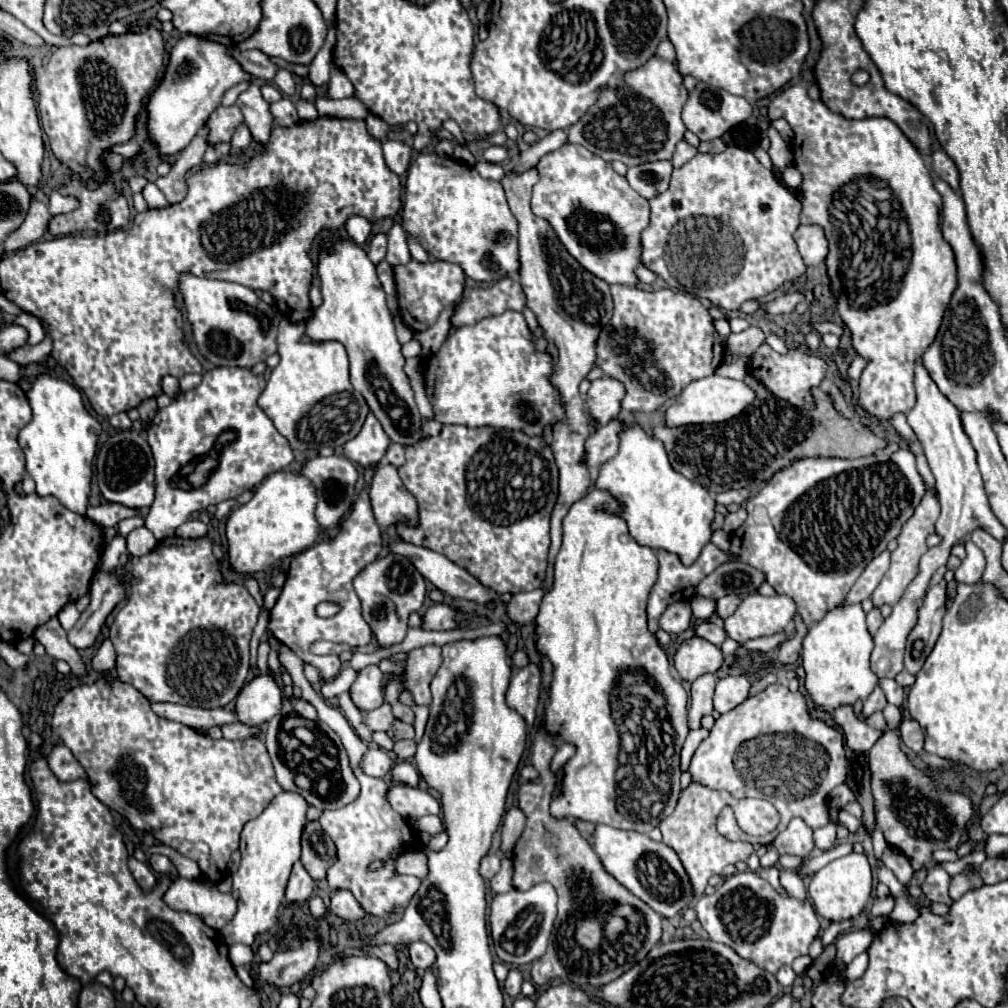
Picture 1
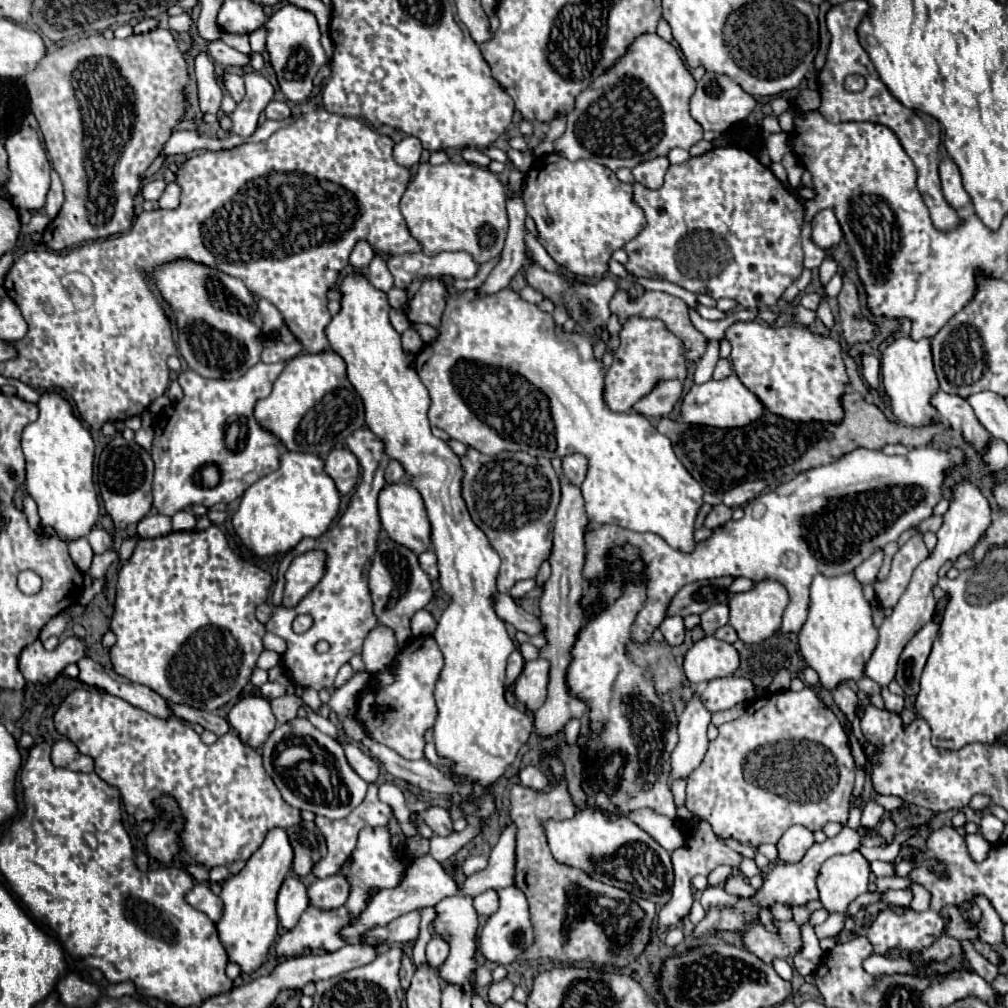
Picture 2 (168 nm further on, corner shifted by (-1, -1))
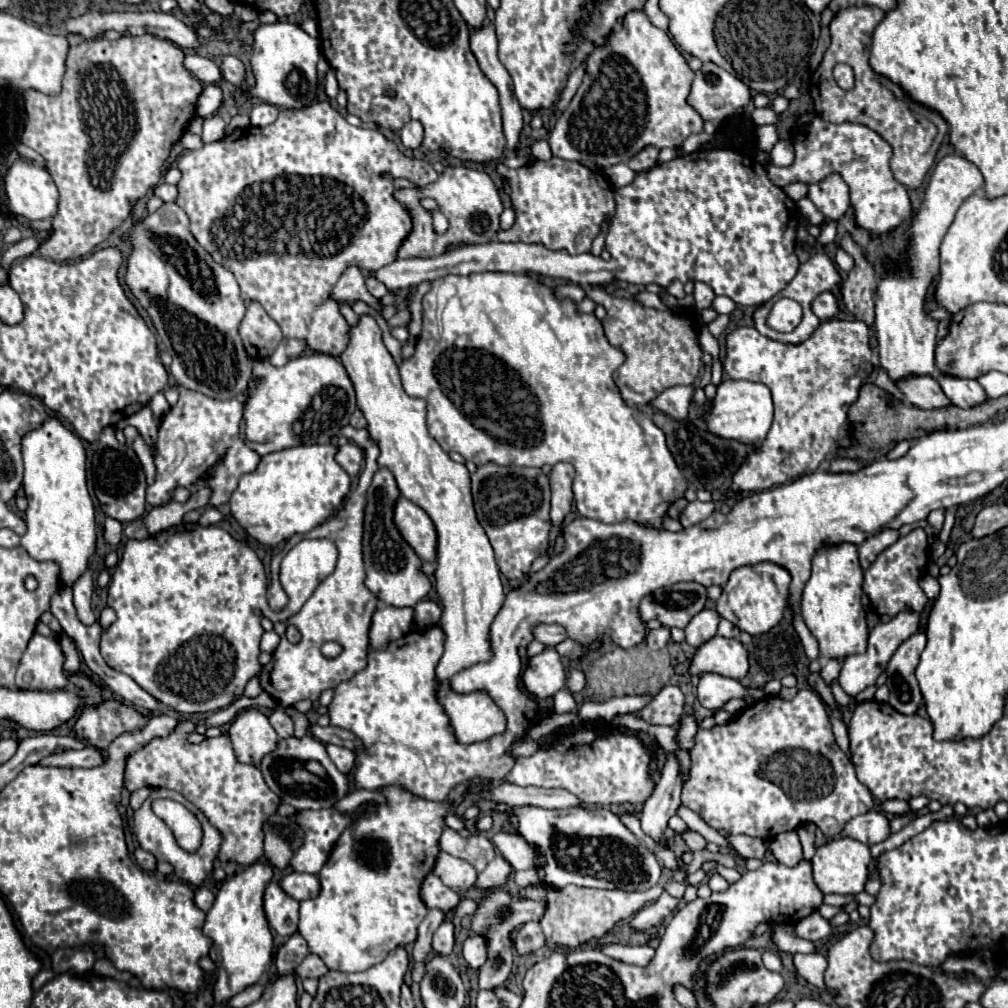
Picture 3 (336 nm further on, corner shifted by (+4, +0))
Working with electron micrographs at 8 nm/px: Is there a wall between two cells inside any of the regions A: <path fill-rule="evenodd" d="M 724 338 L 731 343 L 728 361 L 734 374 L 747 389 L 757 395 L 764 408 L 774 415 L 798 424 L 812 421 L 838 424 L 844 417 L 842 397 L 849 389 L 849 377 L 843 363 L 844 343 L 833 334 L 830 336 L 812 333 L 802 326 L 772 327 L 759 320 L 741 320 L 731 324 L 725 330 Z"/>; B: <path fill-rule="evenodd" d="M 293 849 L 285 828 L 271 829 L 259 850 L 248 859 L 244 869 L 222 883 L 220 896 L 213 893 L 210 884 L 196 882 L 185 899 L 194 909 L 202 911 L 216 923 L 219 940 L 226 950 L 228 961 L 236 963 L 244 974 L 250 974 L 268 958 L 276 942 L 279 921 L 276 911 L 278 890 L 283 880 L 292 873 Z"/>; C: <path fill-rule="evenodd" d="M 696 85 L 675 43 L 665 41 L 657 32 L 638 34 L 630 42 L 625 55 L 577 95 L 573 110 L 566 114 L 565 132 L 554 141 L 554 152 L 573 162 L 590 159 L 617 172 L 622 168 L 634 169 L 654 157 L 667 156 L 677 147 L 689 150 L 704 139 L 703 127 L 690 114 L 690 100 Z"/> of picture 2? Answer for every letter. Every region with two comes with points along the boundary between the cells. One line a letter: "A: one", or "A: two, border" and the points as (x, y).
A: one
B: two, border (220, 896), (221, 915), (216, 920), (216, 923)
C: one

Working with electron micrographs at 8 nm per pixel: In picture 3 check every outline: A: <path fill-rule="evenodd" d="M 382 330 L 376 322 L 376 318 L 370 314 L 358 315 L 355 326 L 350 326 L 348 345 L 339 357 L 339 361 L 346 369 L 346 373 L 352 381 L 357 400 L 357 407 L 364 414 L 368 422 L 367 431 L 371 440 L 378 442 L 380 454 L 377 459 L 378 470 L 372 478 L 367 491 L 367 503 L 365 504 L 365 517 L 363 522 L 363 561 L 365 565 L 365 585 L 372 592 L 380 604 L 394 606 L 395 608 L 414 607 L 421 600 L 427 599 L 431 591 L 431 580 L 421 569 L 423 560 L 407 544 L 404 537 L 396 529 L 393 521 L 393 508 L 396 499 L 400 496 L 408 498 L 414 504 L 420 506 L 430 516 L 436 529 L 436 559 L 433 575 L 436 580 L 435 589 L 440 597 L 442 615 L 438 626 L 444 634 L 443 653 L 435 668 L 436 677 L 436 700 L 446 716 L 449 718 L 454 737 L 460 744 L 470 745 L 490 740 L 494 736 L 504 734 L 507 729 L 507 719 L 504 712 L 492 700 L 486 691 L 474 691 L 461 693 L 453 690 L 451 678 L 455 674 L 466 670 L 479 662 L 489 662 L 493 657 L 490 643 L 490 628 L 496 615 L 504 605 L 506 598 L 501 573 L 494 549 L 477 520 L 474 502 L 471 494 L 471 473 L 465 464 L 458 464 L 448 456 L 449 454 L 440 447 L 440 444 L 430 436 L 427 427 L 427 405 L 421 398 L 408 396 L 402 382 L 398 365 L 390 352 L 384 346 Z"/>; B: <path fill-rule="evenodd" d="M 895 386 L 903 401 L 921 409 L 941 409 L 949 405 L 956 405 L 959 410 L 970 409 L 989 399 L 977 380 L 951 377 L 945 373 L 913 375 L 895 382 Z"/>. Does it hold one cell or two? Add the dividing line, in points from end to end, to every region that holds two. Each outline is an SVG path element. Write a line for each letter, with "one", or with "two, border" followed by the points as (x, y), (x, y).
A: two, border (379, 467), (383, 466), (391, 473), (401, 495)
B: two, border (934, 376), (940, 389), (952, 404)

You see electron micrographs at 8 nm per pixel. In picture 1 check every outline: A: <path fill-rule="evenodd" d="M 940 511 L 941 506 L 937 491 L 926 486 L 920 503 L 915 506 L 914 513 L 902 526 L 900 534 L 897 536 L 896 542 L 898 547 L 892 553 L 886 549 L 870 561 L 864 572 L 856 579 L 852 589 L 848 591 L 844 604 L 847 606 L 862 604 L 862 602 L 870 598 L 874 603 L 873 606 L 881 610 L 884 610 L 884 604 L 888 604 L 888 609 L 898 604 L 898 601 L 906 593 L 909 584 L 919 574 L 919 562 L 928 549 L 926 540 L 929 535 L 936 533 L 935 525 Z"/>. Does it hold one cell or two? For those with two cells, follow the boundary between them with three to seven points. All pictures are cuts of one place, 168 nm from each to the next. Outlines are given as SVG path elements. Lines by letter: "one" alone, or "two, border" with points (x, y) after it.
A: two, border (891, 553), (889, 566), (873, 590), (871, 597)

